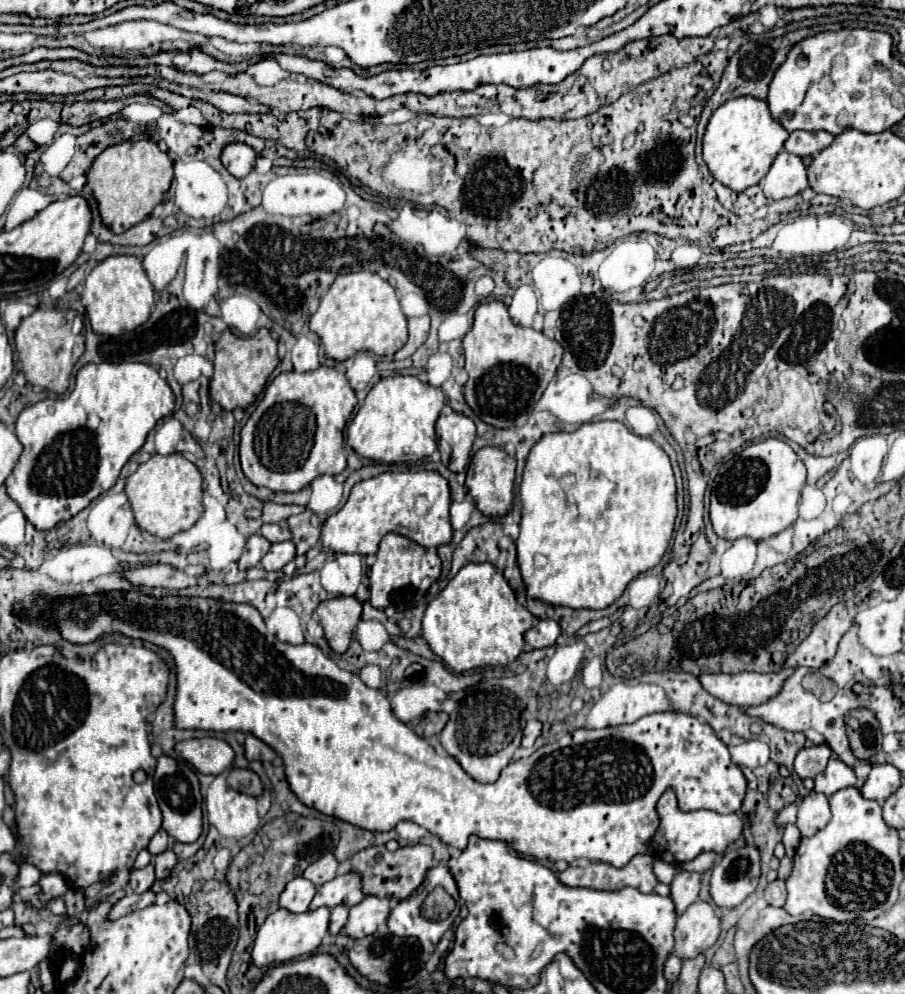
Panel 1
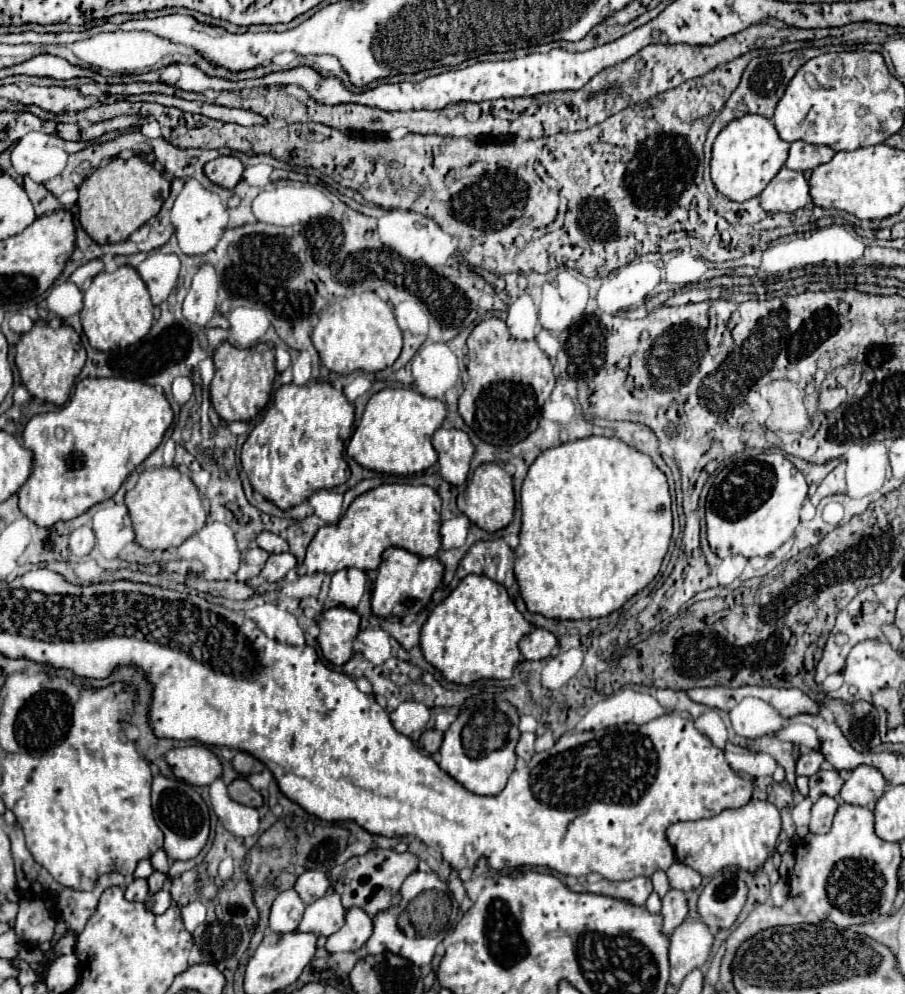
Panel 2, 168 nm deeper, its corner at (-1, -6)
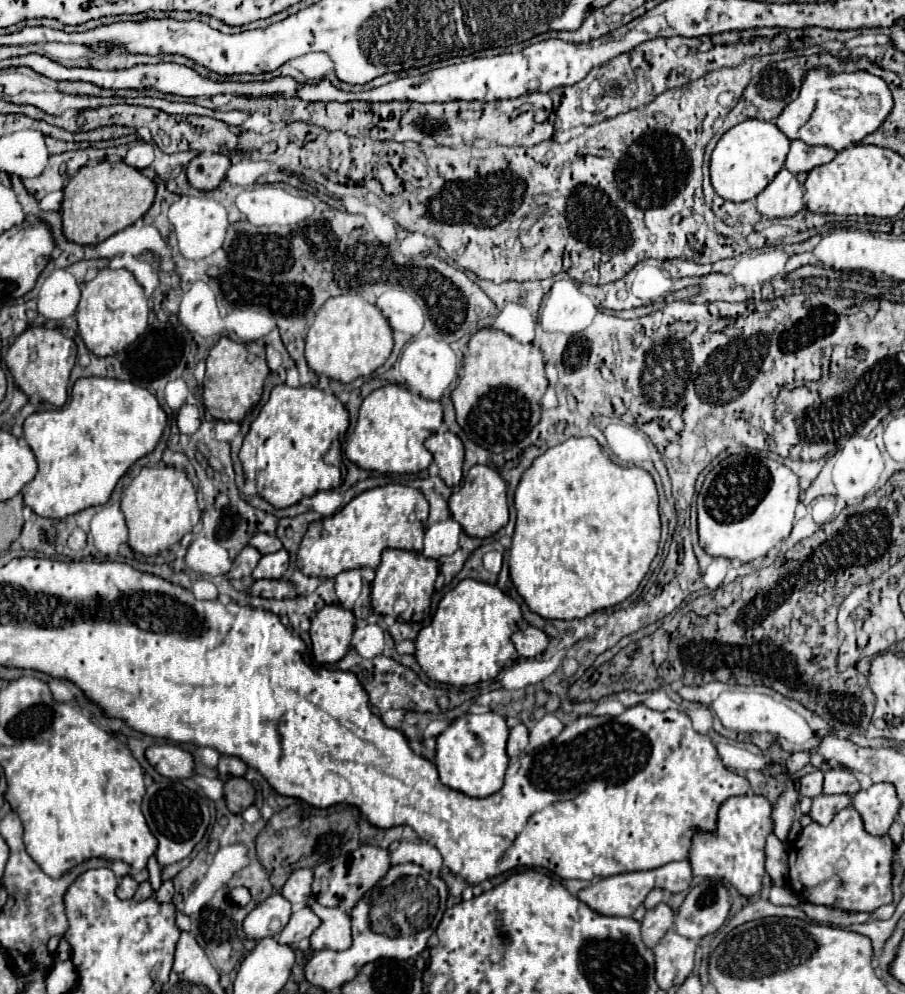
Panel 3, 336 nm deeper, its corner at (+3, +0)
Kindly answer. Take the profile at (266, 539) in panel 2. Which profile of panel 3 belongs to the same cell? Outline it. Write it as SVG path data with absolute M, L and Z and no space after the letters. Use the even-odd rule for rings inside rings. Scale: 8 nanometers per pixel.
M256 533L252 539L250 539L250 545L256 547L262 555L266 553L274 553L278 549L282 549L282 543L276 535L268 535L268 533Z

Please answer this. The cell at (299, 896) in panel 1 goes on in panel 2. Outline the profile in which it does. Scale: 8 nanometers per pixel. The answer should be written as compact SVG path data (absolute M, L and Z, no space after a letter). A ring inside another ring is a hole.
M294 889L282 891L272 903L270 931L274 931L274 933L296 931L302 915L304 915L304 909L306 909L306 905L302 903L302 899L298 897L298 893Z

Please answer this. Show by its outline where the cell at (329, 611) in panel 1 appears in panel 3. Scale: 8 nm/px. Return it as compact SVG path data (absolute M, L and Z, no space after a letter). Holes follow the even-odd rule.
M326 605L316 613L310 627L312 653L318 663L336 663L348 649L354 631L354 615L342 605Z

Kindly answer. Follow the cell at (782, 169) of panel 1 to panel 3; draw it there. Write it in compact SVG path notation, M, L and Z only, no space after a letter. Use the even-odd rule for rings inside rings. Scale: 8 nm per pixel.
M782 167L768 187L756 197L756 207L768 219L796 215L804 207L802 185L798 183L796 175Z

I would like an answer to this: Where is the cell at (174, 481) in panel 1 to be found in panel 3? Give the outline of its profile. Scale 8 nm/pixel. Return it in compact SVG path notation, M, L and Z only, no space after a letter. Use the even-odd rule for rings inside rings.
M144 467L122 495L122 513L130 529L128 545L142 555L156 555L178 543L200 521L196 489L184 471L174 467Z

